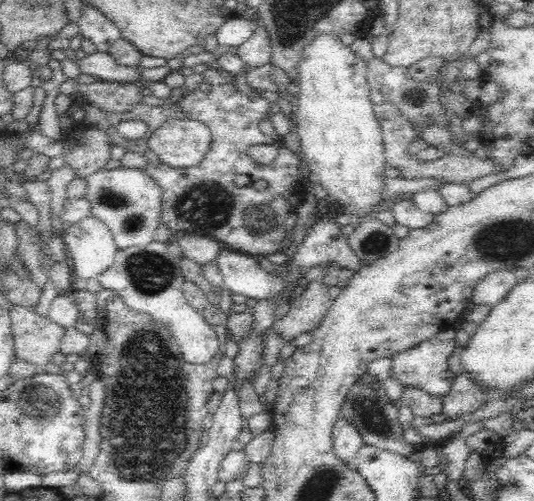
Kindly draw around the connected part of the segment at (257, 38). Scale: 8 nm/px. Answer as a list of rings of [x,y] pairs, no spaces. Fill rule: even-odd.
[[[261,21],[255,23],[258,23],[257,29],[249,40],[238,46],[236,53],[243,61],[243,70],[239,72],[241,78],[245,78],[250,70],[272,62],[272,48],[267,29]]]

